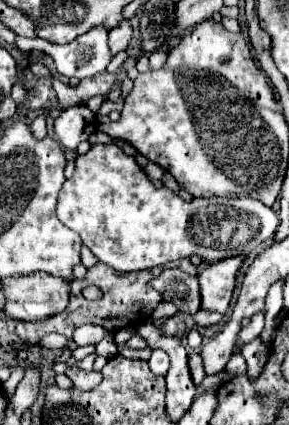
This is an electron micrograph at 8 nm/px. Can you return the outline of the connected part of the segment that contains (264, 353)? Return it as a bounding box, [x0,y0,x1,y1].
[241,338,269,380]

